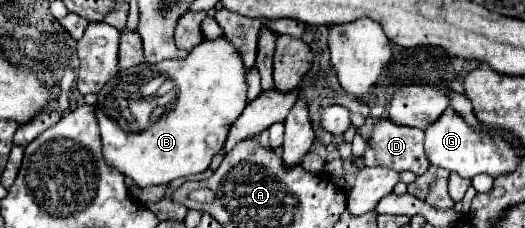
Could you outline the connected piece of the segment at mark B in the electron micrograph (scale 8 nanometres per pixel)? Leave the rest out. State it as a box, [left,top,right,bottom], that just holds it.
[96,38,246,188]

